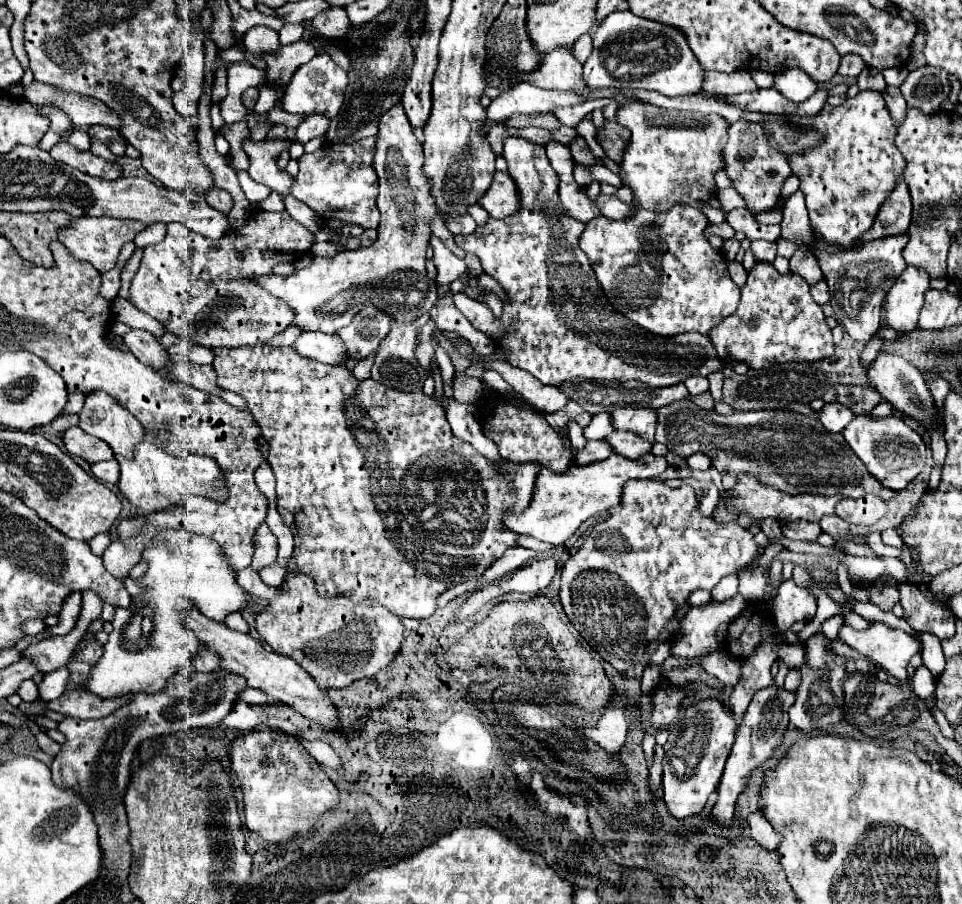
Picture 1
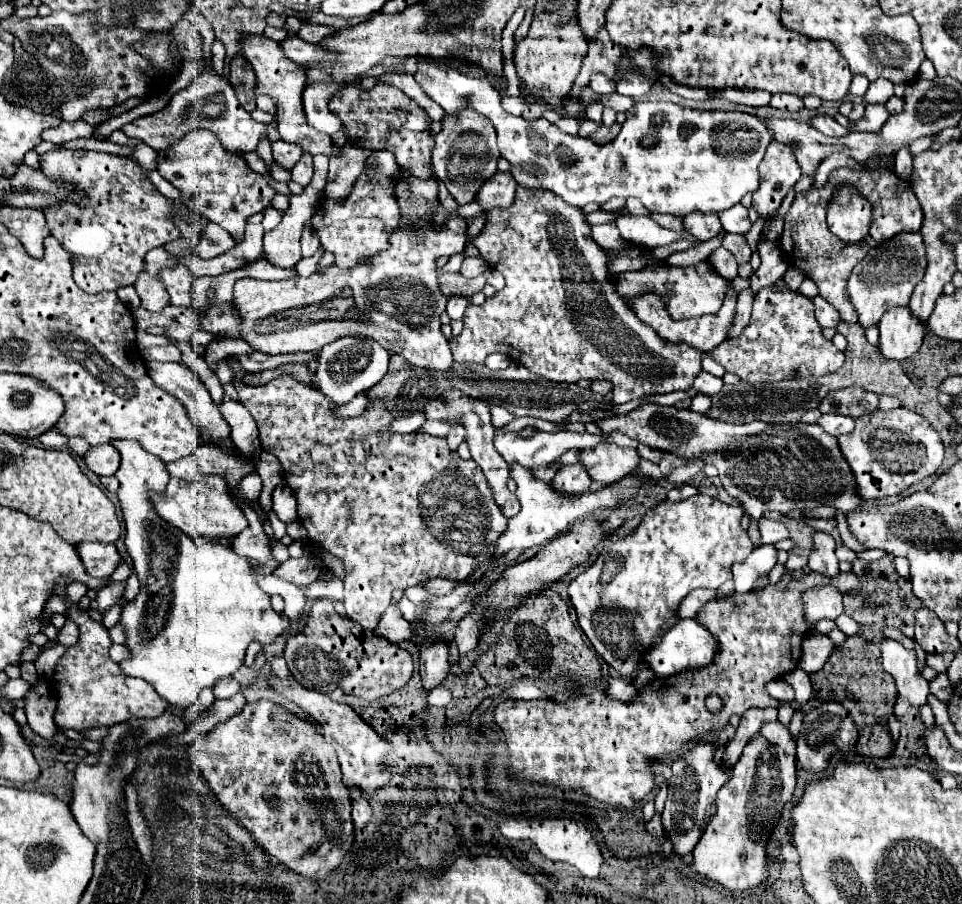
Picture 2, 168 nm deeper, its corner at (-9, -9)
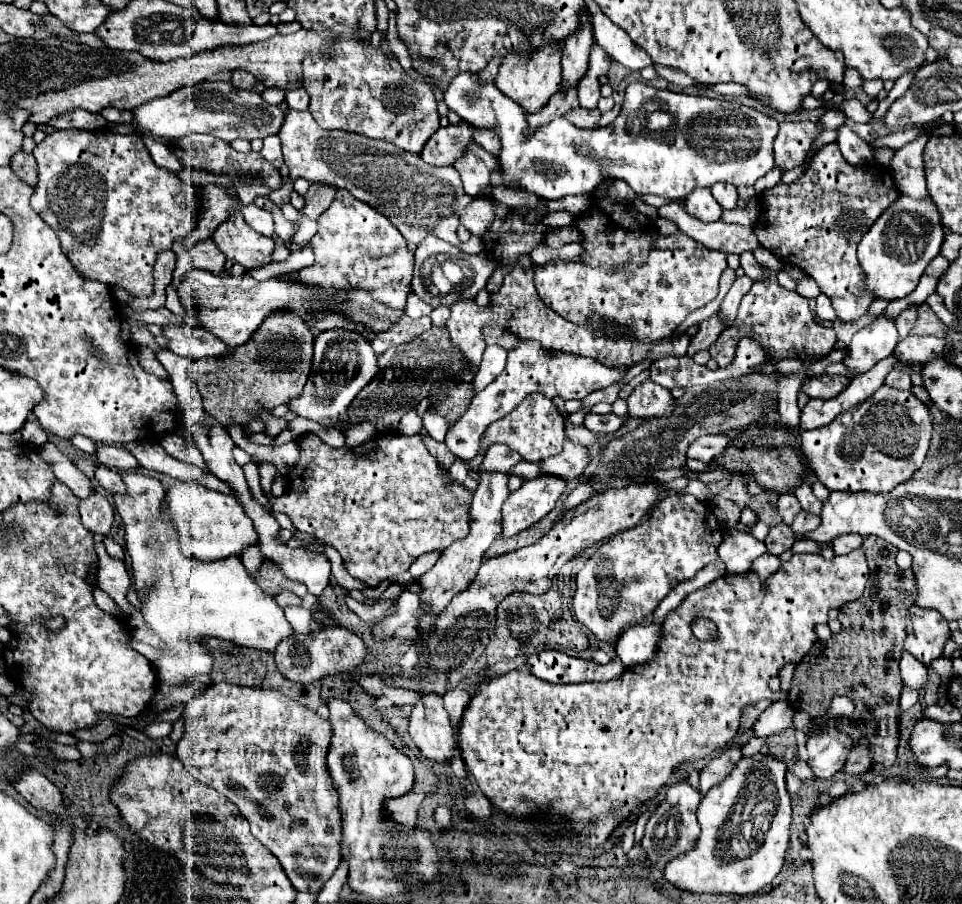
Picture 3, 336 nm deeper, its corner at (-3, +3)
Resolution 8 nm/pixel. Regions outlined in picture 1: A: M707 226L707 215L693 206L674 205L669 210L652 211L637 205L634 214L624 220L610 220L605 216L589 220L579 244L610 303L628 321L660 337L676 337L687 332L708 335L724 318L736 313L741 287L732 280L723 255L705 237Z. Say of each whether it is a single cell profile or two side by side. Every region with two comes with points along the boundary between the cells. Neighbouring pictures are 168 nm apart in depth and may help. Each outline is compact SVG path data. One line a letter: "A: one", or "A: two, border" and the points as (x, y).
A: one

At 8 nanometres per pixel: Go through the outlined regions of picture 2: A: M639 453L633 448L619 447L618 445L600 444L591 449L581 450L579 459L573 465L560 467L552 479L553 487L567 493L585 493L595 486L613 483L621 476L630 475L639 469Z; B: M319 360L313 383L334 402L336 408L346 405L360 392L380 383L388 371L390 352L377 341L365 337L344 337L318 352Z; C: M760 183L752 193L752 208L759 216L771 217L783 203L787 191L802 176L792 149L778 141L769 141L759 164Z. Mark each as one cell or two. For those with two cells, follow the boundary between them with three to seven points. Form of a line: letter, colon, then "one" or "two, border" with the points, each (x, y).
A: two, border (577, 461), (584, 465), (595, 485)
B: one
C: one

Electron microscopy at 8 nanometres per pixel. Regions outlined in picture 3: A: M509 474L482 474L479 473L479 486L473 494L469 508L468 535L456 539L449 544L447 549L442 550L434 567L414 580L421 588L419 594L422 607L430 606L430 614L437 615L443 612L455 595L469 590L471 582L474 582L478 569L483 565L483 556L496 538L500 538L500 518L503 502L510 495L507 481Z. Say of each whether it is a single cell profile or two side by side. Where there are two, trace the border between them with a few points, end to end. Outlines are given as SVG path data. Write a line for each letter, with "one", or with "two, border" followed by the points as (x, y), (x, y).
A: one

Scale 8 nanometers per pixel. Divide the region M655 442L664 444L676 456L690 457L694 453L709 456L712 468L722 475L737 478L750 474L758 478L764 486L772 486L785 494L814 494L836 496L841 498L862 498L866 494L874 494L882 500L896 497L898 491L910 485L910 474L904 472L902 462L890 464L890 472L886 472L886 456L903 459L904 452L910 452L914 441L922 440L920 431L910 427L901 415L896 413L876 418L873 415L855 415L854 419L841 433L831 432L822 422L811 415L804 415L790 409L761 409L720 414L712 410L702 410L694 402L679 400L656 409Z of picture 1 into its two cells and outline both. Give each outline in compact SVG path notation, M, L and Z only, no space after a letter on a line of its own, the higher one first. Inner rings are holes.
M679 400L656 409L655 442L664 444L676 456L690 457L694 453L709 456L712 468L722 475L737 478L750 474L758 478L764 486L772 486L785 494L814 494L836 496L841 498L862 498L866 494L874 494L882 500L896 497L898 491L882 486L864 467L864 463L848 447L842 433L831 432L822 422L811 415L804 415L790 409L761 409L720 414L712 410L702 410L694 402Z
M893 413L880 418L868 414L855 415L852 422L841 433L844 441L848 443L848 447L860 458L861 462L864 463L864 467L882 486L890 488L890 490L901 491L910 485L910 474L904 472L902 462L900 464L892 462L890 472L886 472L886 456L903 459L904 452L906 450L910 452L910 446L914 444L914 441L923 438L921 432L910 427L901 415Z

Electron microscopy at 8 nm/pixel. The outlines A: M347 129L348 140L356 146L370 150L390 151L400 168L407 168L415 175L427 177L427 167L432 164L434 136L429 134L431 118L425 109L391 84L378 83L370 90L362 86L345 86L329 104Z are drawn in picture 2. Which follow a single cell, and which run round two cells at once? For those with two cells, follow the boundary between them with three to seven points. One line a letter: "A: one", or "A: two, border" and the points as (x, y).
A: one

